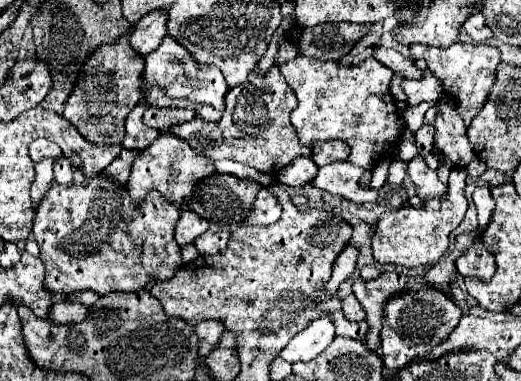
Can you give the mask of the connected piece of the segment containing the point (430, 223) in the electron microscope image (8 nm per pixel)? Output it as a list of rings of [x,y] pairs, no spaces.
[[[452,169],[450,171],[450,185],[448,195],[444,201],[426,201],[422,209],[414,209],[410,205],[402,205],[392,213],[384,213],[378,221],[374,239],[372,239],[372,255],[380,263],[394,263],[406,267],[418,265],[432,265],[438,263],[440,257],[448,249],[450,233],[462,223],[464,213],[468,209],[468,201],[464,197],[464,179],[466,169]]]

